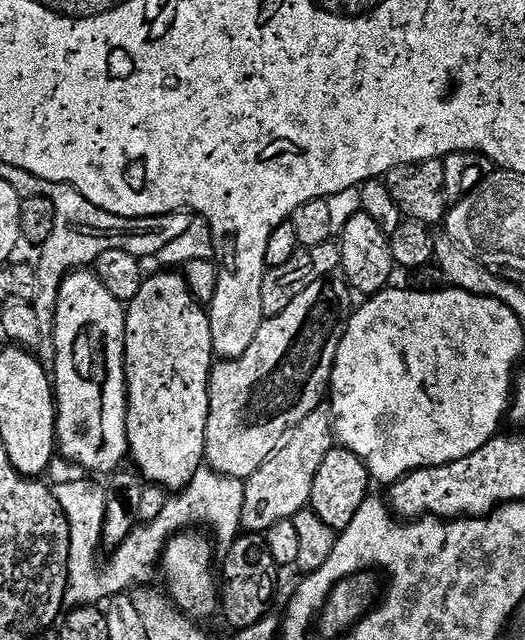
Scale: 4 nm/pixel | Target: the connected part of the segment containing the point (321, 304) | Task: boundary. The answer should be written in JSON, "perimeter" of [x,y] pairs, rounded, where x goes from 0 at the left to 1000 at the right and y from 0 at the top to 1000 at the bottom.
{"perimeter":[[[638,439],[589,444],[589,450],[581,450],[581,456],[560,466],[531,492],[503,500],[482,538],[467,544],[463,555],[404,570],[390,722],[411,741],[457,750],[478,747],[505,725],[505,719],[531,705],[549,678],[617,633],[630,608],[642,544],[665,513],[672,489],[669,448],[659,439]]]}

